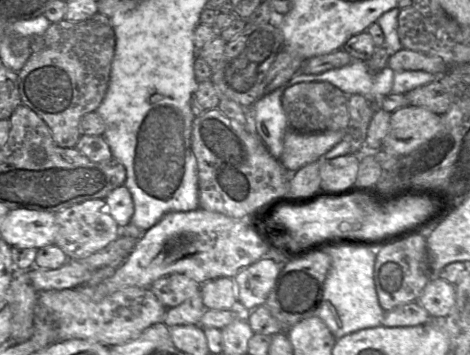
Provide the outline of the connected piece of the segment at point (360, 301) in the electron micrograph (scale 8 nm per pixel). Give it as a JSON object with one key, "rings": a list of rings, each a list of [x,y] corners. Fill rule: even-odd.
{"rings":[[[349,239],[331,240],[316,246],[331,258],[317,316],[336,339],[362,329],[382,326],[384,311],[379,304],[374,283],[376,247],[376,242]]]}

